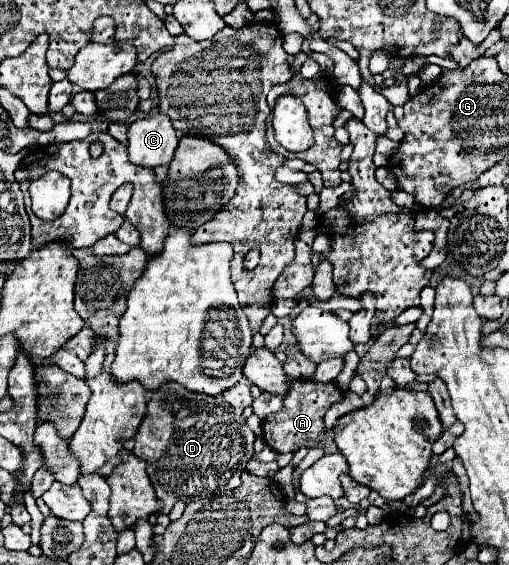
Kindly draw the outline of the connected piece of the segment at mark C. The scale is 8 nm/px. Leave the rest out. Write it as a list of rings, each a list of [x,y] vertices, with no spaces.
[[[166,114],[146,116],[130,124],[128,160],[136,166],[156,168],[170,164],[178,146],[178,134]]]

